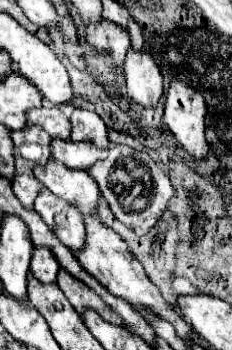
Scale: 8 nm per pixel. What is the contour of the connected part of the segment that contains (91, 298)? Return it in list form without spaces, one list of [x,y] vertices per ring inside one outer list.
[[[61,269],[57,273],[57,285],[59,289],[65,293],[65,297],[69,299],[69,303],[77,309],[77,313],[81,315],[81,311],[85,311],[85,307],[95,307],[95,311],[109,323],[119,323],[123,325],[123,319],[121,315],[113,313],[105,303],[103,299],[89,287],[85,287],[85,283],[79,283],[79,279],[75,279],[73,275],[69,275],[65,269]]]

